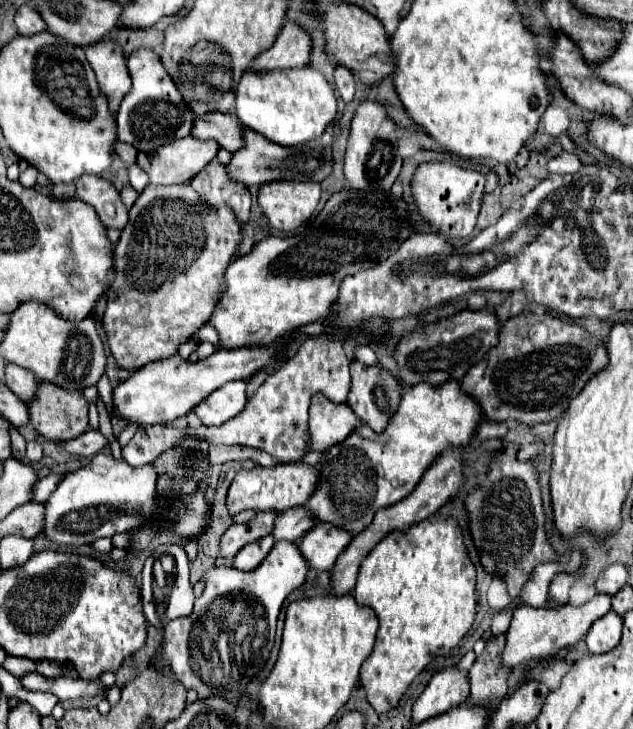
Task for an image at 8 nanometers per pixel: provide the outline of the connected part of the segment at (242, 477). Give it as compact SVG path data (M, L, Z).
M304 462L278 464L274 468L262 468L262 466L256 466L252 470L242 468L228 488L226 506L232 516L242 510L280 512L286 508L302 506L312 490L314 490L314 466L306 466Z

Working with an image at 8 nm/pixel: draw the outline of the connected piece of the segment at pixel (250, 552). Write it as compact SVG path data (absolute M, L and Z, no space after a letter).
M268 536L260 538L258 542L246 544L234 556L234 568L238 568L238 570L254 570L268 556L268 552L272 550L272 546L274 546L274 540L268 538Z

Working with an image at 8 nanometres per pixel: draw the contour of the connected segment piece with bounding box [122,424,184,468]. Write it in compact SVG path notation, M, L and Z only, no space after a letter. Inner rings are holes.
M150 426L150 428L138 428L134 438L126 448L122 448L124 458L130 458L132 454L132 466L140 468L150 464L154 458L158 458L160 452L164 452L168 446L174 446L180 442L180 436L184 434L184 428L172 428L172 426Z

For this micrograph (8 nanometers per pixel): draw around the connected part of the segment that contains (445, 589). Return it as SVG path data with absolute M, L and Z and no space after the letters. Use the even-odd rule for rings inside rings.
M430 516L418 524L412 524L406 532L390 532L364 558L352 594L358 604L372 606L380 622L376 644L362 664L360 682L366 690L368 702L376 708L376 712L388 712L398 704L410 682L428 666L428 662L432 662L436 656L448 654L466 636L476 618L476 566L468 556L458 520Z

